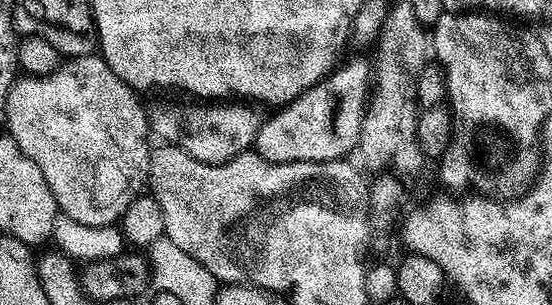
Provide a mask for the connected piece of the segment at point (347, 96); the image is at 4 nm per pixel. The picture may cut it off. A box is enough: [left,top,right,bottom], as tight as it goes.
[257,59,373,163]

